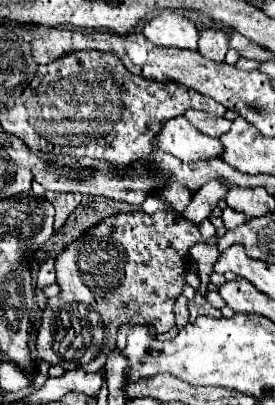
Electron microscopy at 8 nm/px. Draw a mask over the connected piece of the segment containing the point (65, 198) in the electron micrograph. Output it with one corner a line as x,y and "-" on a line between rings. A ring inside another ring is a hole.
46,193
46,199
54,203
56,207
56,219
54,219
54,231
58,231
68,215
78,207
82,195
80,193

